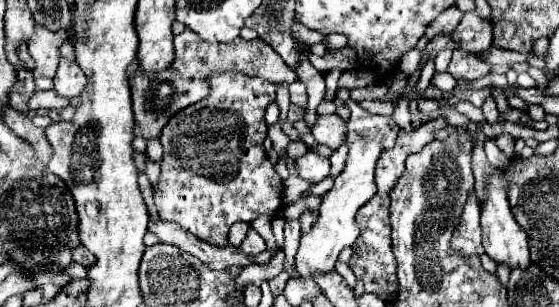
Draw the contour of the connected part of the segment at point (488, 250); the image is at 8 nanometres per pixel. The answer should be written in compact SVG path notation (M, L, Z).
M493 174L491 178L487 178L487 202L481 208L481 228L483 228L483 246L485 246L485 254L495 260L497 264L505 264L509 266L509 270L513 268L527 268L531 264L529 260L529 248L527 248L527 234L521 230L521 226L515 222L509 202L507 202L507 178L505 174Z

